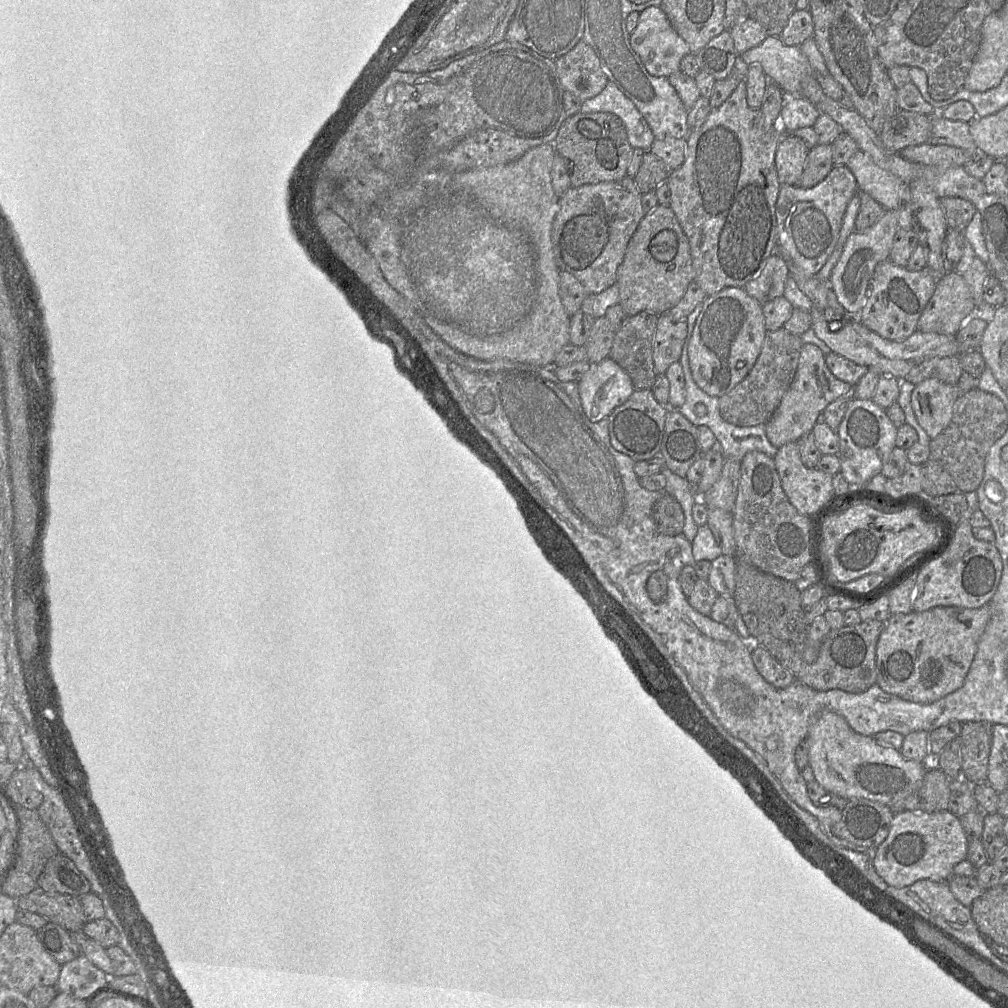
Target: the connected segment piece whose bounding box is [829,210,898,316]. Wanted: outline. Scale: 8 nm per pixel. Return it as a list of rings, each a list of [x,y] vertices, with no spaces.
[[[884,210],[880,219],[863,232],[855,232],[848,236],[843,252],[834,266],[829,286],[835,292],[838,302],[851,316],[858,316],[867,300],[867,289],[874,269],[879,262],[889,259],[893,238],[898,229],[895,212]]]

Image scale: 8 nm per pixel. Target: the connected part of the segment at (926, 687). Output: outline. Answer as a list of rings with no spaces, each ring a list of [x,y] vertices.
[[[989,603],[984,604],[977,608],[964,608],[964,607],[934,607],[925,611],[916,612],[910,611],[906,614],[893,614],[890,615],[888,620],[885,622],[884,629],[880,633],[876,644],[876,669],[877,669],[877,679],[876,684],[886,693],[895,695],[901,699],[921,703],[929,704],[933,703],[961,688],[965,682],[966,676],[974,659],[977,644],[980,636],[982,635],[988,620],[990,617]]]

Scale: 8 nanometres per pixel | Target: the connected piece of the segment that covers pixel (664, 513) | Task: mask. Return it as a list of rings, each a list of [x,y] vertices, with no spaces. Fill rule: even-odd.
[[[665,493],[655,502],[652,515],[658,532],[666,536],[682,533],[684,513],[680,503],[671,494]]]

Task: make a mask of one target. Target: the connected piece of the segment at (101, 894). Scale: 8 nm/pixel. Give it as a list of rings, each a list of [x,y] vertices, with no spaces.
[[[43,785],[43,801],[37,809],[40,819],[49,830],[60,853],[73,861],[91,885],[91,893],[101,901],[108,898],[92,871],[74,821],[59,792]]]

